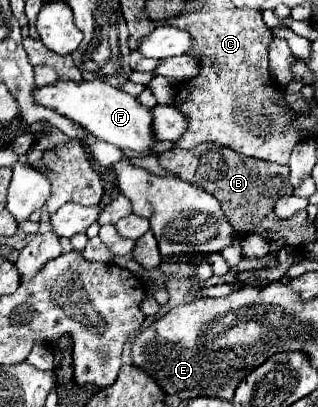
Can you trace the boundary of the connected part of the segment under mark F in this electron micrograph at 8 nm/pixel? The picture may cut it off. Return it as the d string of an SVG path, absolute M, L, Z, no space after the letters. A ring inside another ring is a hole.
M57 79L55 85L35 87L33 101L47 109L57 111L59 115L83 125L95 137L123 149L133 149L141 155L147 155L149 147L155 143L151 131L151 109L143 107L135 97L127 95L119 87L111 87L109 83L95 79L95 81L71 81L71 79Z

